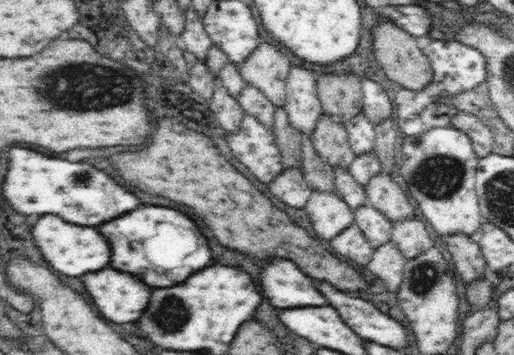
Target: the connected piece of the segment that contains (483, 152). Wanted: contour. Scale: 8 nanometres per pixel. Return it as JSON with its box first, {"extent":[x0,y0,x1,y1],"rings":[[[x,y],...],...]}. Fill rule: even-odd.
{"extent":[449,112,494,157],"rings":[[[458,112],[451,118],[449,126],[458,128],[470,137],[474,152],[478,157],[485,157],[492,153],[494,134],[490,131],[489,126],[477,116]]]}

